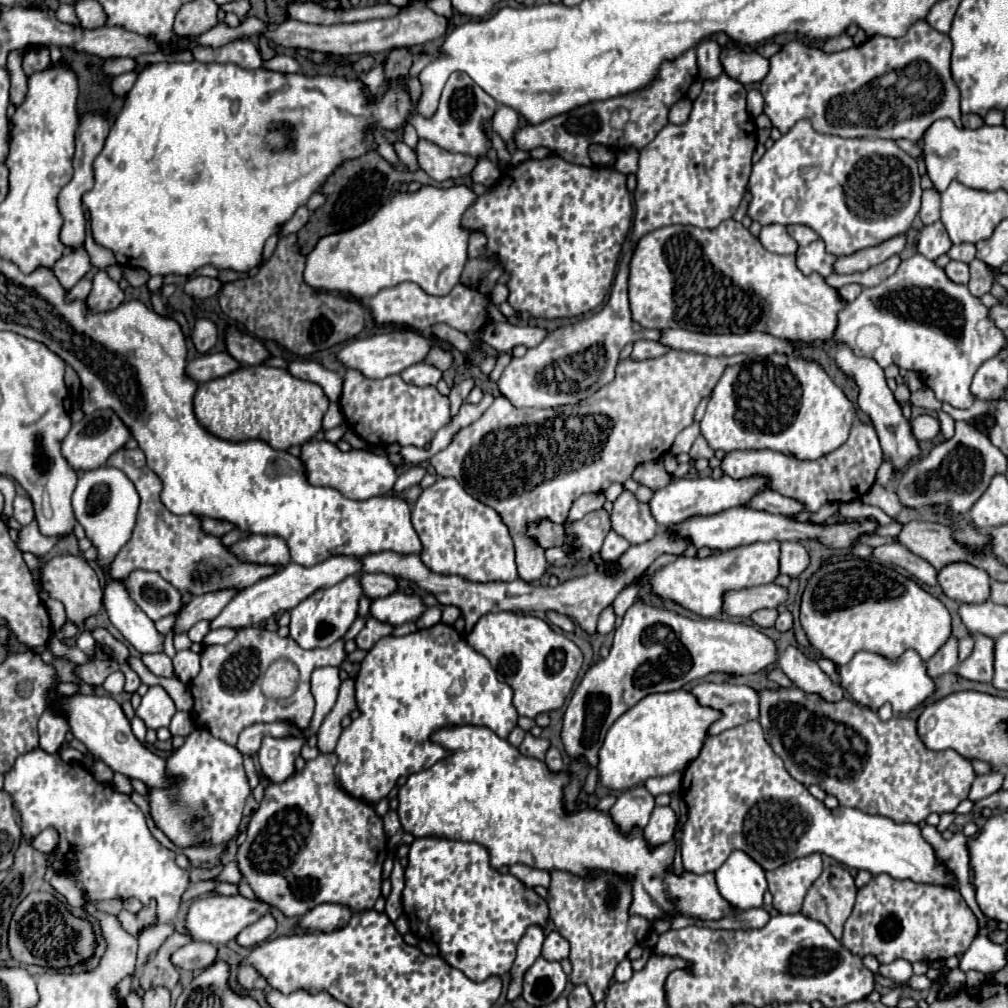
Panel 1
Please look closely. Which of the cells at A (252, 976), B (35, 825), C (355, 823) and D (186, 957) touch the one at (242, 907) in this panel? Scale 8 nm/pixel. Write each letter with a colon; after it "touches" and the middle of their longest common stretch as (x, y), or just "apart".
A: apart
B: touches (184, 926)
C: touches (264, 902)
D: touches (206, 942)

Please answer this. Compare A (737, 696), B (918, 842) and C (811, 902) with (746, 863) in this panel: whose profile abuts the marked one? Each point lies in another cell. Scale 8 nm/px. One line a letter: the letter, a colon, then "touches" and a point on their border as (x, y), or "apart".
A: apart
B: touches (746, 854)
C: apart

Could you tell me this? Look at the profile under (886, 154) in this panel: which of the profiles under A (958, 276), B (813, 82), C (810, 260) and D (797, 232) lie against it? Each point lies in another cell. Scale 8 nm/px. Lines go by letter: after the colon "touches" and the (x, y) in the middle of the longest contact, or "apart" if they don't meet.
A: apart
B: touches (837, 134)
C: touches (826, 249)
D: touches (807, 227)

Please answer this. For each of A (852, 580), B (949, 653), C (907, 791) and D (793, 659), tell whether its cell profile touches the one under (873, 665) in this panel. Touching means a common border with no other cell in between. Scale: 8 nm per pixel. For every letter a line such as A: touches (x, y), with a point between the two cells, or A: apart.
A: touches (885, 656)
B: touches (926, 672)
C: touches (860, 704)
D: touches (842, 688)

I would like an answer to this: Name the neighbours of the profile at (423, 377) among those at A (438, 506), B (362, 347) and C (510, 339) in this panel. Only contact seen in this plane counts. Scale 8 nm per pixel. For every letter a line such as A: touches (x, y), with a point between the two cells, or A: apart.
A: apart
B: touches (410, 365)
C: apart

